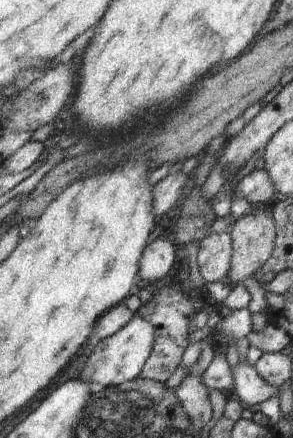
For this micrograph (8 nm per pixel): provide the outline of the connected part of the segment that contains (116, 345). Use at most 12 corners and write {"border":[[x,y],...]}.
{"border":[[136,315],[100,340],[81,371],[98,387],[141,375],[155,325]]}

